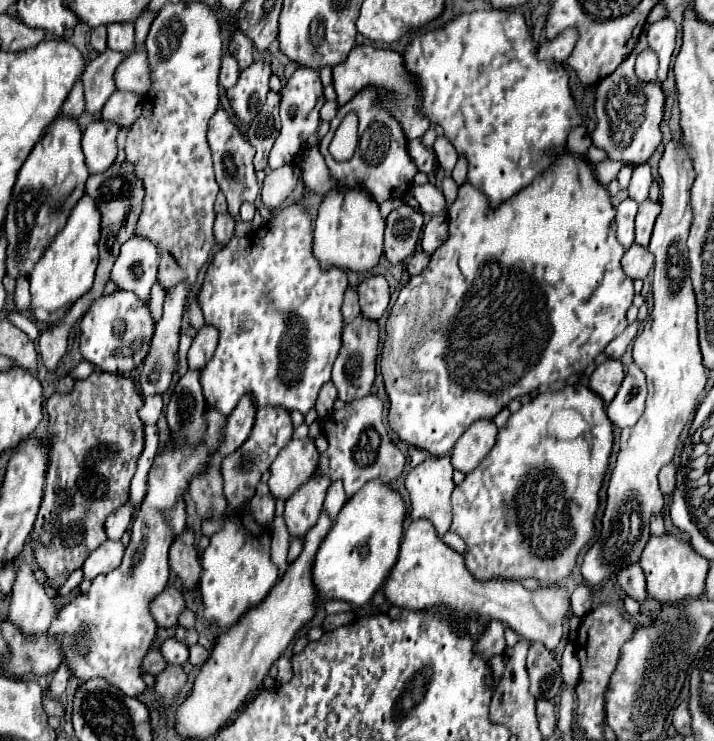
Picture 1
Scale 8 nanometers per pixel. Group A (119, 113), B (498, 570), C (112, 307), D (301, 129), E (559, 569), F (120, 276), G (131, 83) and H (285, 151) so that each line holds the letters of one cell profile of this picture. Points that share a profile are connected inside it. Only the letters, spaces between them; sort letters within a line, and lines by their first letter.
A
B E
C
D H
F
G

